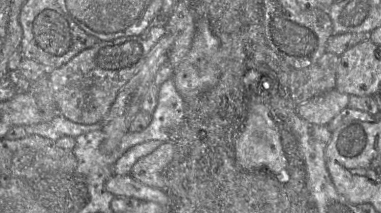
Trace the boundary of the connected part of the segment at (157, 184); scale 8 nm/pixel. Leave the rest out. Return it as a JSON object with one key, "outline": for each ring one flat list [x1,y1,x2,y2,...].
{"outline":[[173,142,162,143,152,153,139,159,132,167,130,175,142,184,165,190,163,171,172,161,174,153]]}

